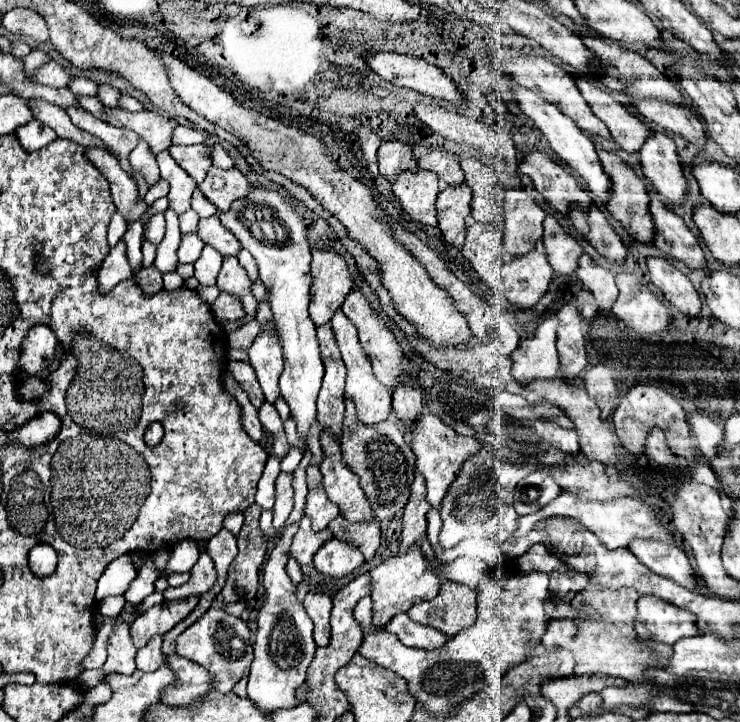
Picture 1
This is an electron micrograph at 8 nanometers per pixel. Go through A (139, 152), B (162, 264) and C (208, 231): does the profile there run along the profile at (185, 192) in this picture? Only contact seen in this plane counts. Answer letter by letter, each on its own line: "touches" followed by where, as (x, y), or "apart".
A: touches (158, 166)
B: touches (173, 211)
C: apart

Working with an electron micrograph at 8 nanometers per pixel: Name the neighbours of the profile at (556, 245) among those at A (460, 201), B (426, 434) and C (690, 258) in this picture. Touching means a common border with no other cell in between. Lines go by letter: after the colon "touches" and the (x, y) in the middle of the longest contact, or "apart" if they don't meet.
A: apart
B: apart
C: apart

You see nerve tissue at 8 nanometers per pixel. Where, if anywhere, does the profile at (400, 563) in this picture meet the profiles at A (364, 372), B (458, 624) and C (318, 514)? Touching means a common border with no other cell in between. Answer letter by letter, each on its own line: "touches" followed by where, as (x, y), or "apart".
A: apart
B: touches (428, 599)
C: apart

